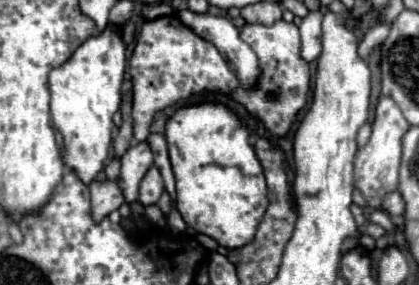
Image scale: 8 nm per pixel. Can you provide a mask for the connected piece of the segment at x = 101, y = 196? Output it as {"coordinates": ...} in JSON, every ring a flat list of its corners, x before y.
{"coordinates":[[92,181,90,185,90,195,92,195,92,217,100,221,106,217,110,211,118,209,124,203,124,195,120,189,118,181]]}

